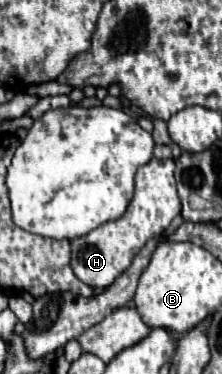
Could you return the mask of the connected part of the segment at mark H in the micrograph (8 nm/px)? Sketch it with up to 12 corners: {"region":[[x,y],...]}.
{"region":[[174,160],[136,172],[126,212],[70,240],[74,274],[108,288],[180,214]]}

